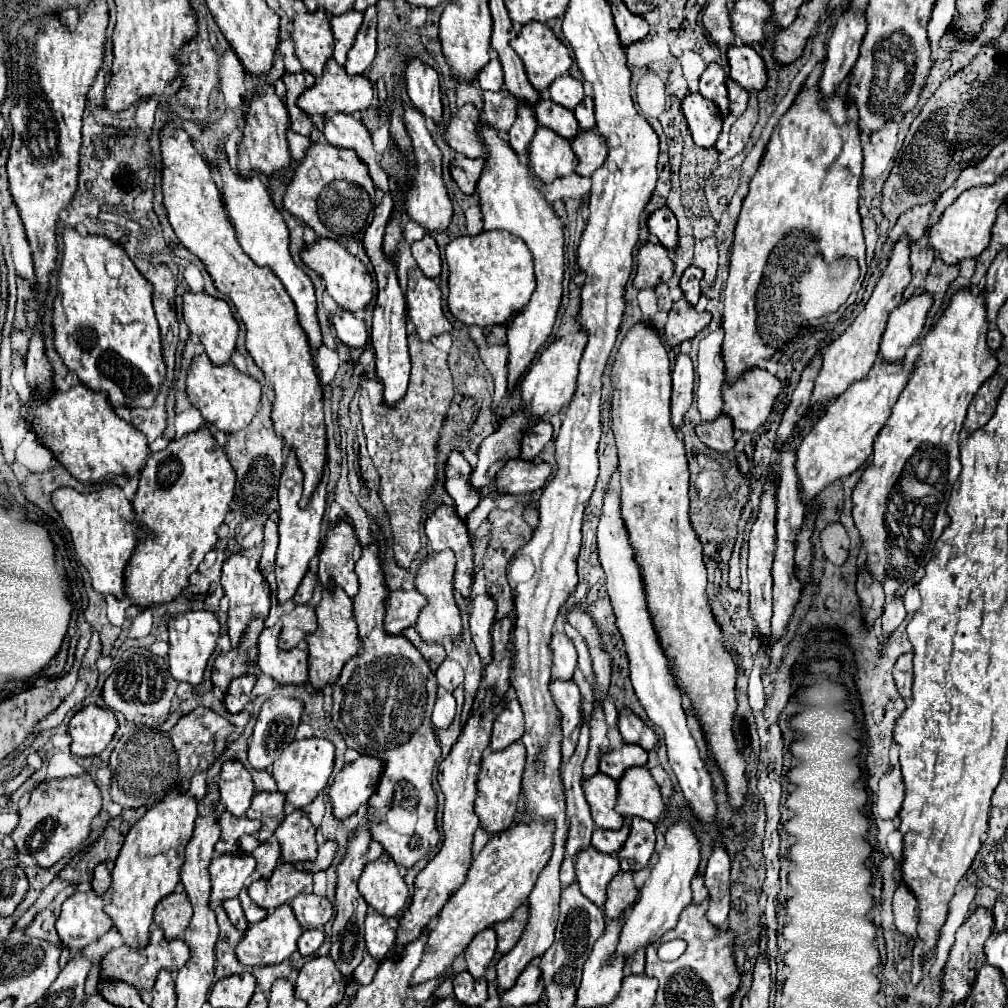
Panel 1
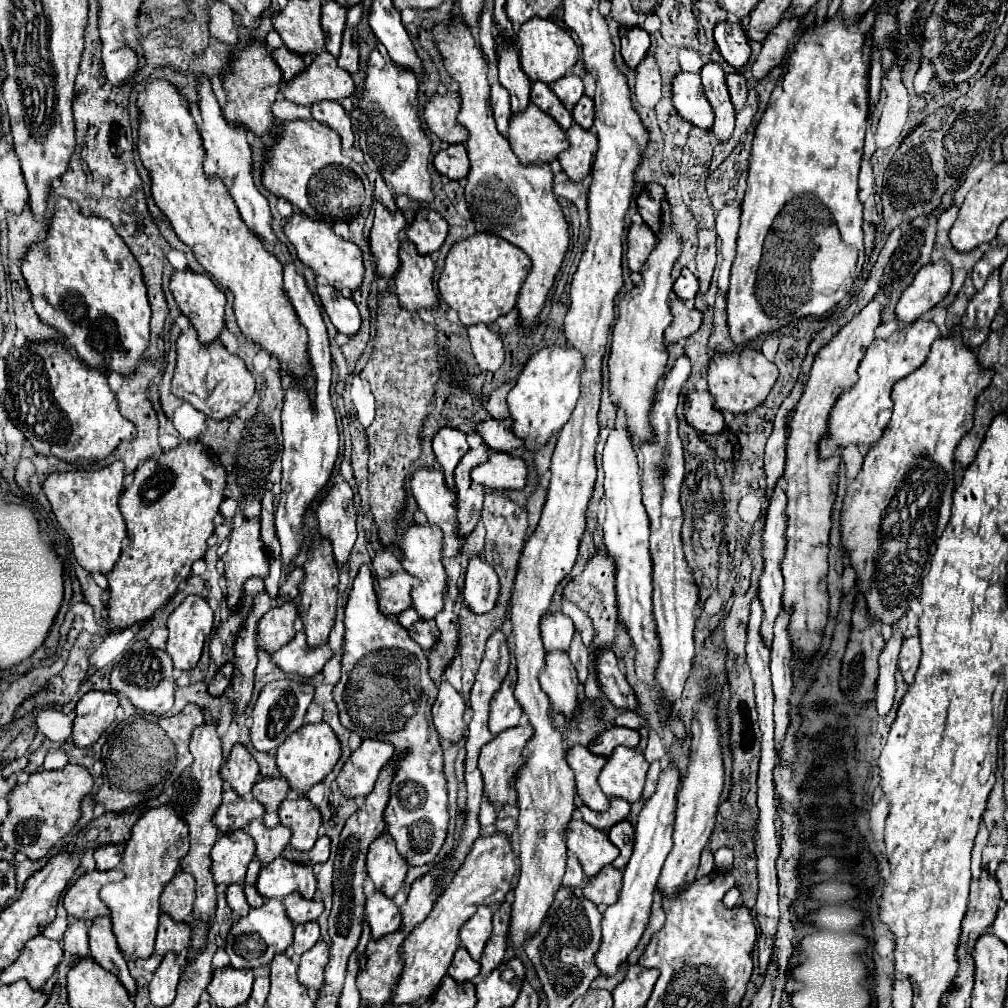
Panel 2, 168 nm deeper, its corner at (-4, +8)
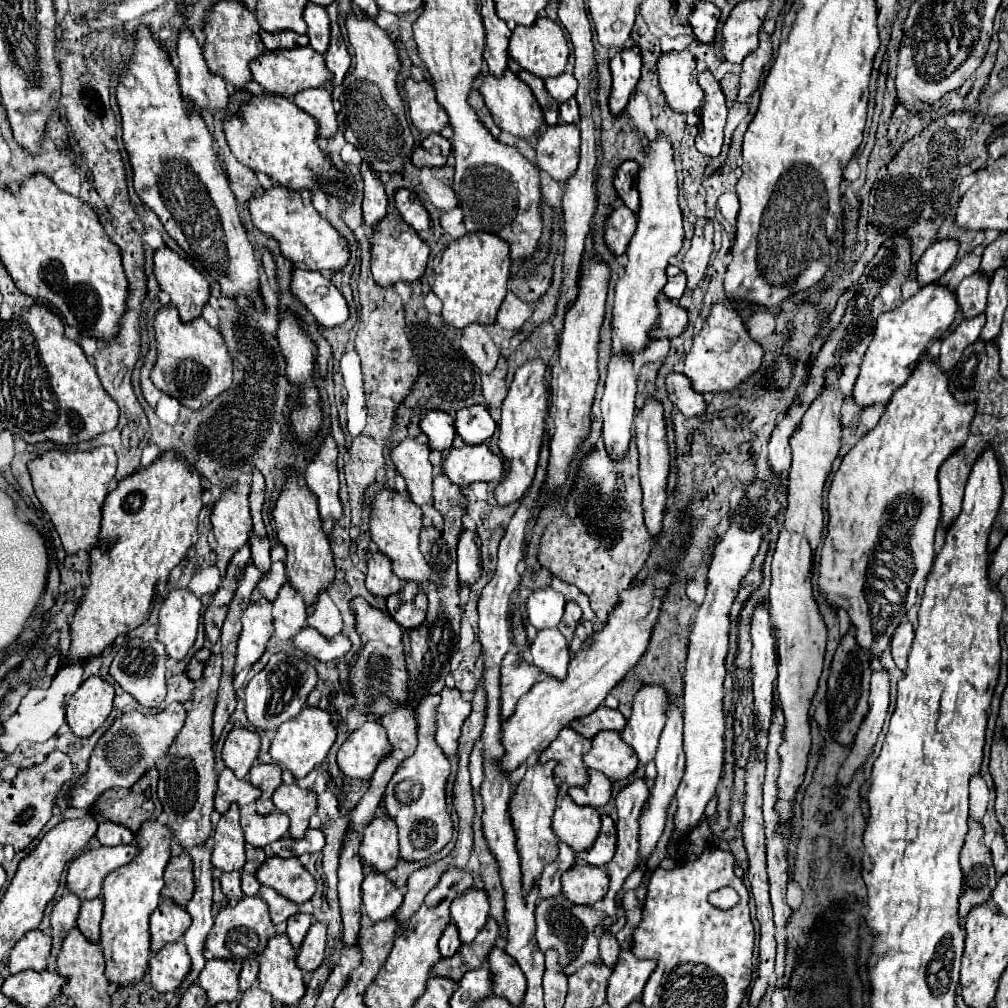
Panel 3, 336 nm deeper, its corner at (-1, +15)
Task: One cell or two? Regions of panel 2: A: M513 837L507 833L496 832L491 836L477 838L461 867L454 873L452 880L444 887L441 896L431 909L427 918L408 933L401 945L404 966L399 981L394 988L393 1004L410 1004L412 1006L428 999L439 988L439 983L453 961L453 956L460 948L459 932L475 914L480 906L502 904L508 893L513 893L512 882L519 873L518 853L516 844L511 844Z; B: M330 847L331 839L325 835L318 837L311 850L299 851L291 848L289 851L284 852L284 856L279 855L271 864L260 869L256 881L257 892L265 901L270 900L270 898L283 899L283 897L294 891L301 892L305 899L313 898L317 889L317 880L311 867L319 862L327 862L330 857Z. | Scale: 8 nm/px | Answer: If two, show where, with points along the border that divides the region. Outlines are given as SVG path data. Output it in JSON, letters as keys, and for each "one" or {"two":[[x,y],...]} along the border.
{"A":"one","B":{"two":[[283,856],[293,861],[311,865]]}}

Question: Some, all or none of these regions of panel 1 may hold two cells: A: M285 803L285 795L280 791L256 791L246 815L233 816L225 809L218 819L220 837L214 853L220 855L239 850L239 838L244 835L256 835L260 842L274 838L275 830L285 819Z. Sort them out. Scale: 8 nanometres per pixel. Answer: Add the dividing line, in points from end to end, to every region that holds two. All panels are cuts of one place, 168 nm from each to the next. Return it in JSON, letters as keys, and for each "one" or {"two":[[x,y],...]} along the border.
{"A":{"two":[[246,814],[248,817],[256,818],[260,822],[260,828],[256,834]]}}

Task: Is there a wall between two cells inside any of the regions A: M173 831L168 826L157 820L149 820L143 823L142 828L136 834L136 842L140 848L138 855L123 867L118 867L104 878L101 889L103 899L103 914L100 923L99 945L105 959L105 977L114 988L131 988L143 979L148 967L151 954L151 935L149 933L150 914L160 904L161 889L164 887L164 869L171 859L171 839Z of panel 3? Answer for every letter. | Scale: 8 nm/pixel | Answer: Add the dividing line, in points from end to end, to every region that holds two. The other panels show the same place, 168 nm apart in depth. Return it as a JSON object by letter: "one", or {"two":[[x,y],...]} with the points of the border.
{"A":"one"}

